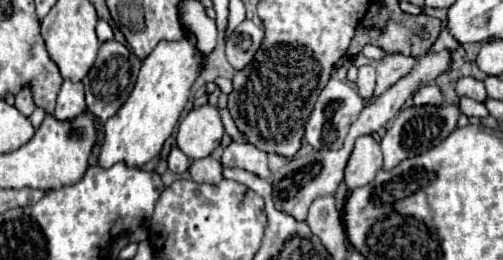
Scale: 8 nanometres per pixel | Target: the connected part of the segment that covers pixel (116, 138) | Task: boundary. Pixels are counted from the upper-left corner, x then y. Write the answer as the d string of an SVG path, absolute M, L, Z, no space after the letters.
M185 29L179 41L161 41L141 63L137 83L125 105L105 123L105 139L101 143L99 165L111 167L125 161L129 167L143 167L159 157L165 139L175 131L181 111L187 105L191 85L207 65L207 55L199 51L197 37Z

